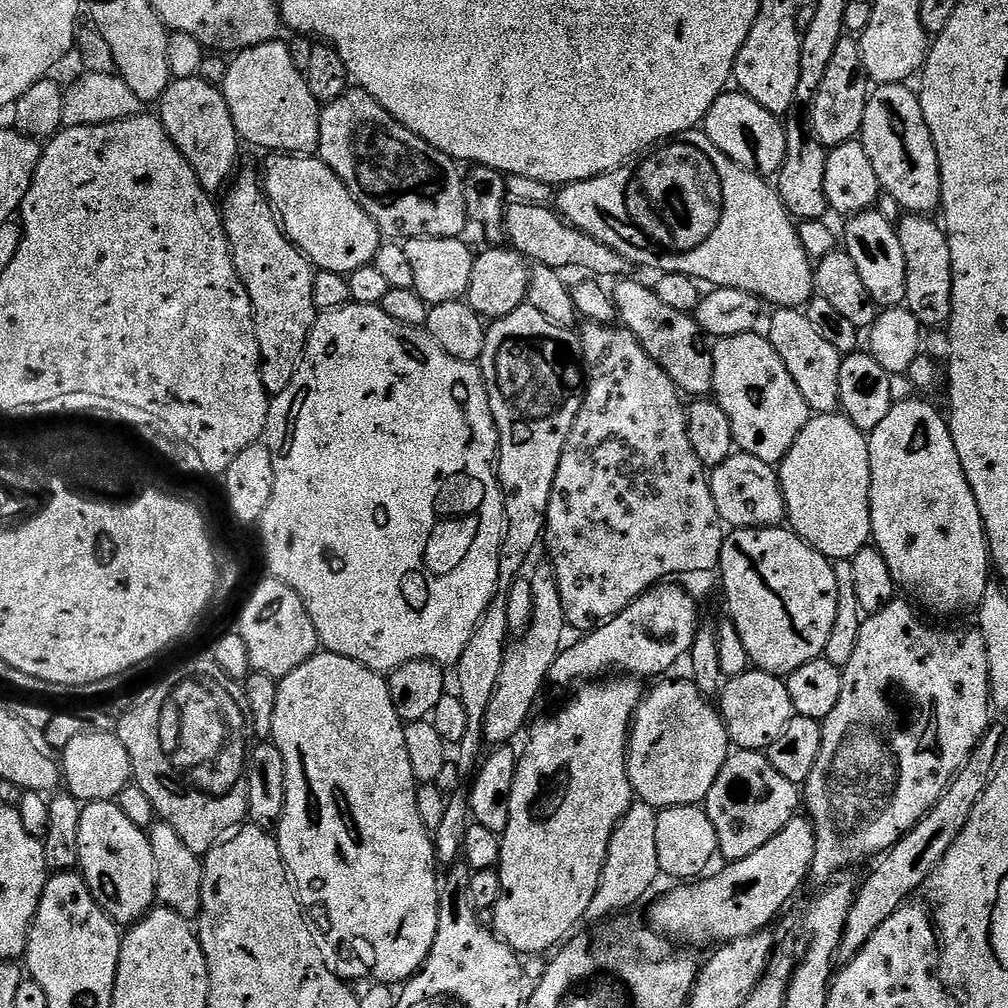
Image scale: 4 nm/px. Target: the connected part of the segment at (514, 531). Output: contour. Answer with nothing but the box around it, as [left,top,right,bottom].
[478,303,586,594]

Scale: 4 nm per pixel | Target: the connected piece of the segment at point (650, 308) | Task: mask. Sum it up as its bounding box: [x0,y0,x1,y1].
[614,279,714,397]

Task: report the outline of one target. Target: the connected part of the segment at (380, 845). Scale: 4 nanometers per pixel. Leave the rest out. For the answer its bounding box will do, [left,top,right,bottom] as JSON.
[271,651,441,986]

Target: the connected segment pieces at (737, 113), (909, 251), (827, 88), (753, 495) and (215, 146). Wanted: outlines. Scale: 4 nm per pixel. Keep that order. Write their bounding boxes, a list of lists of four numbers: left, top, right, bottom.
[[702,90,786,178],[898,214,952,329],[810,34,870,150],[710,450,788,529],[158,76,242,194]]

